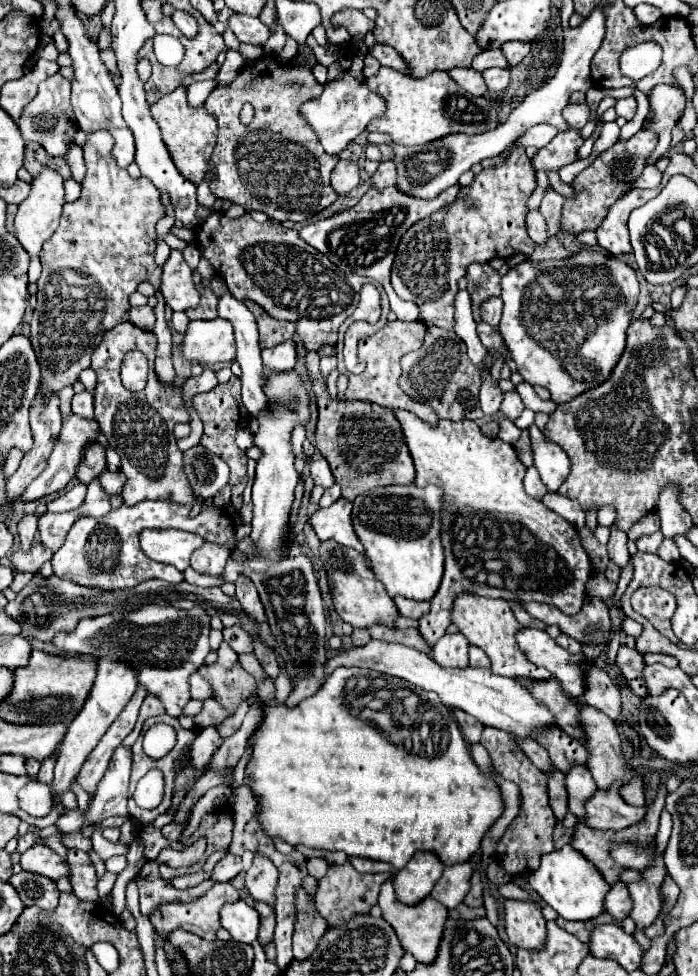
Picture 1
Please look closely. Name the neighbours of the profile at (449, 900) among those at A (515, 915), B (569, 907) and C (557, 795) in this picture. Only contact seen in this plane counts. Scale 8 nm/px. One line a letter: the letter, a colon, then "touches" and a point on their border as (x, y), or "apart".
A: apart
B: apart
C: apart

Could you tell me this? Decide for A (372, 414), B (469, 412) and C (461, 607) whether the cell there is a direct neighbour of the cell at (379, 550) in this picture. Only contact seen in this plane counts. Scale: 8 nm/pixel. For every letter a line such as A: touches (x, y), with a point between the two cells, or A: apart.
A: touches (381, 486)
B: apart
C: apart

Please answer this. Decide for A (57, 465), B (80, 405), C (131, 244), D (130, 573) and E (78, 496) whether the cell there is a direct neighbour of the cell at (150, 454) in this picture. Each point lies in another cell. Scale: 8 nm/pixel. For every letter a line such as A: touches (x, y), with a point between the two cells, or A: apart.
A: touches (98, 423)
B: touches (93, 405)
C: touches (102, 338)
D: touches (158, 500)
E: apart

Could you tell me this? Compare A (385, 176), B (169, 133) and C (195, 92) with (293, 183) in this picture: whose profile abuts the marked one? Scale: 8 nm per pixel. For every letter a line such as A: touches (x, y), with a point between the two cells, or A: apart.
A: apart
B: touches (217, 133)
C: touches (208, 95)

